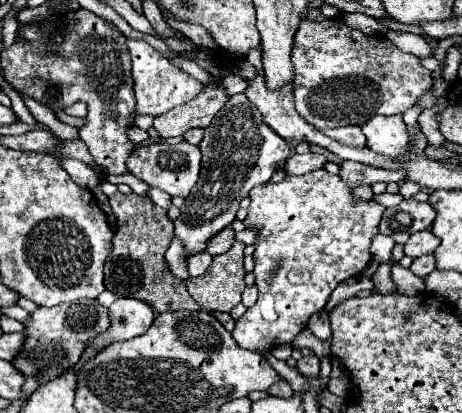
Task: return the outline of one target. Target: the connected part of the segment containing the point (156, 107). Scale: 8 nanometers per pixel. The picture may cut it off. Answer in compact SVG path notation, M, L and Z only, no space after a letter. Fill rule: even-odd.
M127 40L127 46L133 60L133 80L135 80L135 98L137 98L135 114L159 116L159 114L169 112L169 108L175 108L181 102L189 102L191 96L197 96L199 86L201 86L199 80L175 68L167 58L155 58L159 54L147 42Z

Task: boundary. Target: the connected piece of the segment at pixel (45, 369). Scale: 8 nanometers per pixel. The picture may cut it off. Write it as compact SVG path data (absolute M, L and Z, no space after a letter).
M79 300L73 304L59 304L53 308L37 308L29 314L25 324L25 344L19 354L13 358L13 366L23 376L35 376L39 384L59 378L61 374L73 372L81 360L85 346L97 336L103 334L109 326L109 310L97 300Z

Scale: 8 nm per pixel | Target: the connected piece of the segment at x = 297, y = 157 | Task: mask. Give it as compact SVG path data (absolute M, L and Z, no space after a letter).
M313 152L293 154L285 160L283 170L285 170L285 174L307 174L317 168L323 168L325 162L327 162L327 158L323 154L313 154Z

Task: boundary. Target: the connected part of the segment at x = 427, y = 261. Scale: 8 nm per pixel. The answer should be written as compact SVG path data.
M425 254L421 258L415 258L411 264L411 272L417 274L419 278L425 278L433 270L435 270L435 256L433 254Z

